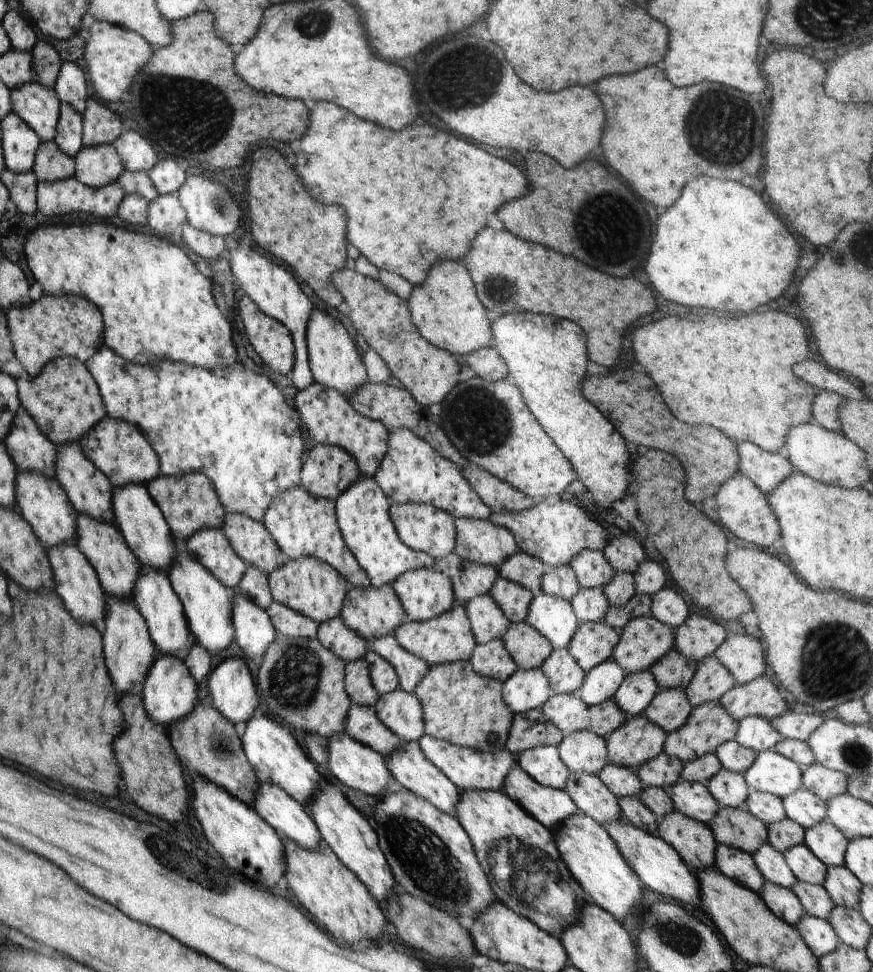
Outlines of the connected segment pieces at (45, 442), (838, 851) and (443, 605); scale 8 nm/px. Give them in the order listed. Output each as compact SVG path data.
M26 409L18 410L14 425L2 441L18 471L36 471L49 479L54 478L58 446L40 430Z
M828 818L808 827L804 833L803 843L827 867L845 866L845 852L849 840Z
M433 568L402 573L392 586L410 621L434 618L457 602L450 575Z

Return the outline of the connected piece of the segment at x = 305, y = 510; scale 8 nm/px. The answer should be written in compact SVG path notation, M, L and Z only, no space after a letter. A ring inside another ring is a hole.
M290 486L288 490L284 490L284 494L280 494L274 500L274 504L268 506L262 521L280 550L283 550L290 559L303 556L316 557L336 569L354 587L372 586L366 571L358 564L340 532L335 502L332 499L312 496L305 488Z

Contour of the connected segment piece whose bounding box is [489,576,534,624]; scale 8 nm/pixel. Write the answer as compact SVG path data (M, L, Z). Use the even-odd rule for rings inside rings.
M500 576L496 579L489 595L498 603L511 624L525 621L534 598L530 590L521 584Z

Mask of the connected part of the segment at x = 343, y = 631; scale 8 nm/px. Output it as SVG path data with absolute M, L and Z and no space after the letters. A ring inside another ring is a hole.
M340 615L318 625L317 639L324 648L333 650L346 663L362 658L368 651L367 640L344 624Z

